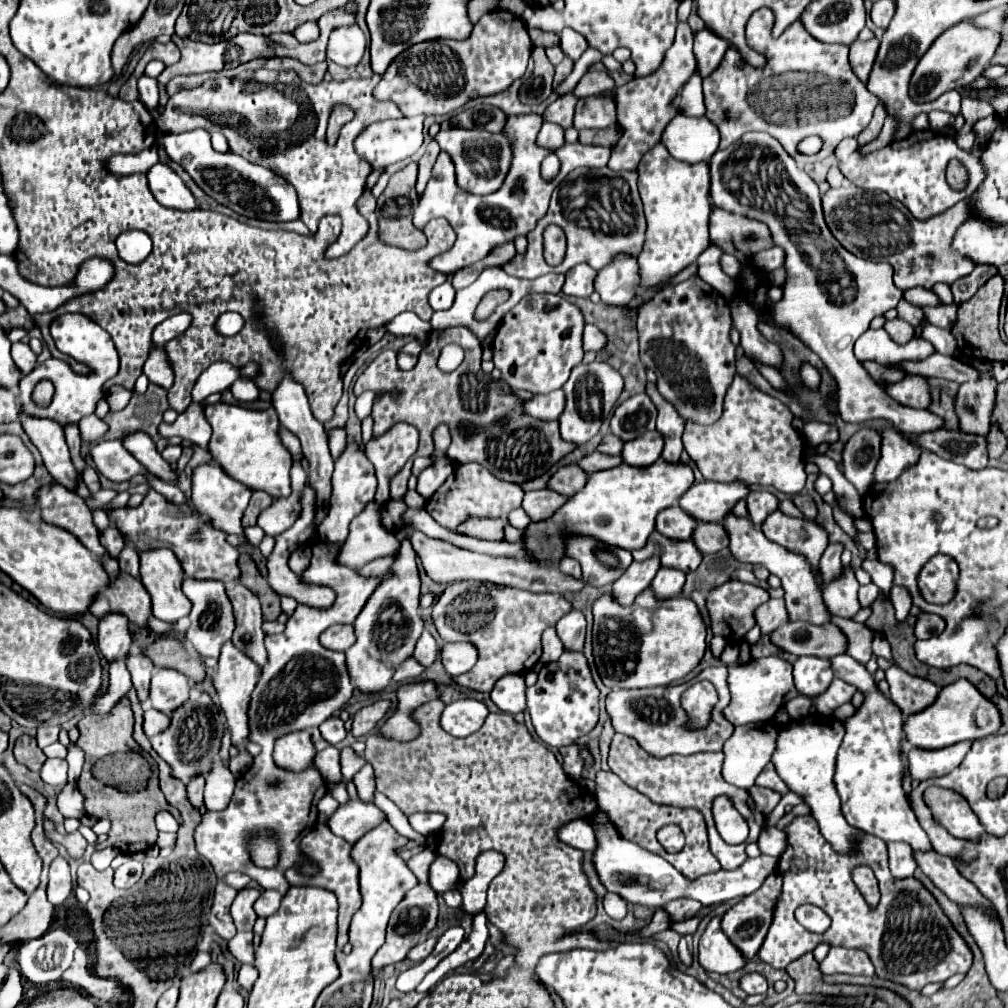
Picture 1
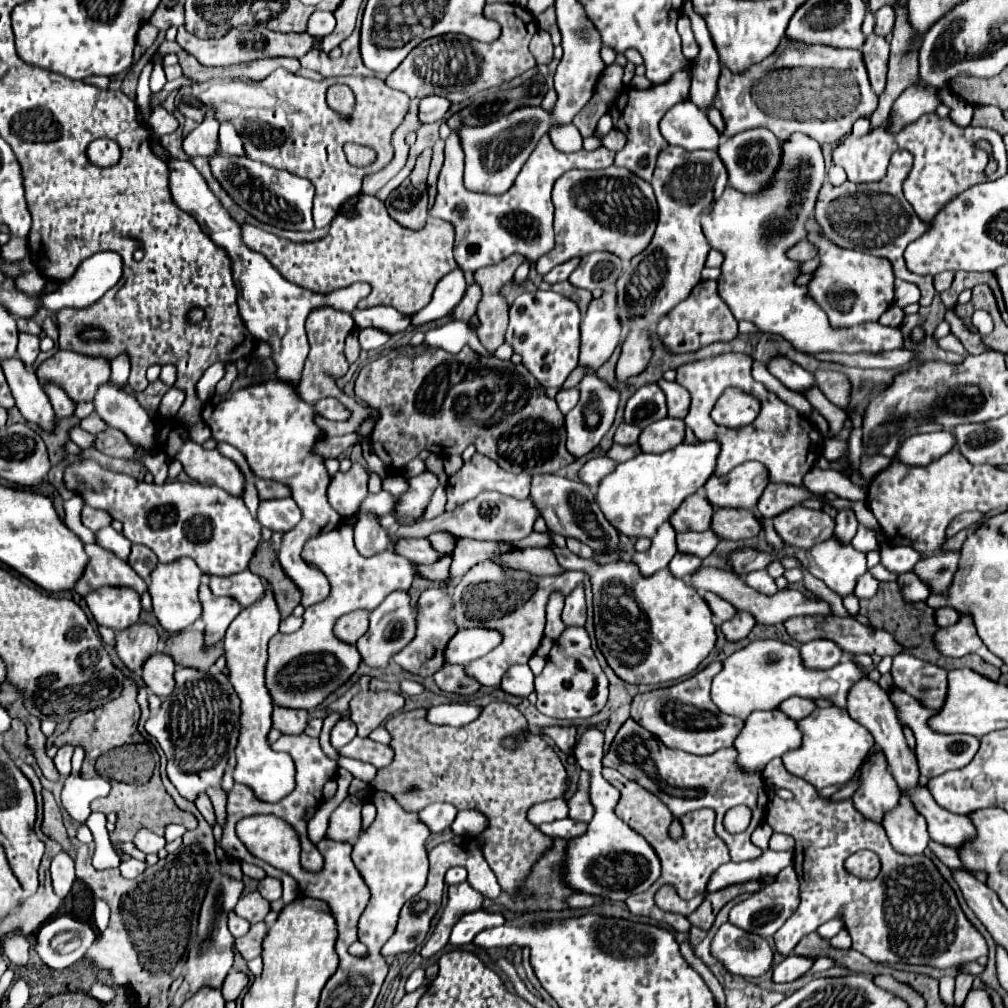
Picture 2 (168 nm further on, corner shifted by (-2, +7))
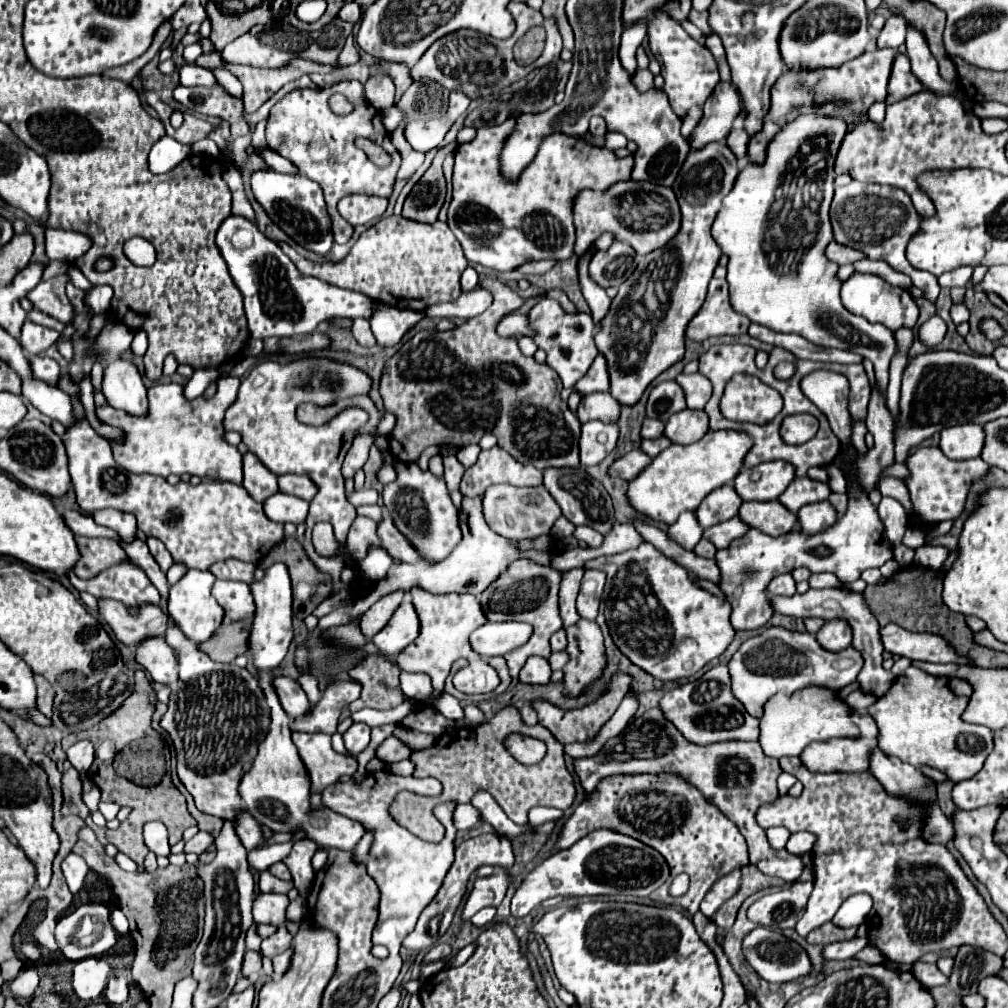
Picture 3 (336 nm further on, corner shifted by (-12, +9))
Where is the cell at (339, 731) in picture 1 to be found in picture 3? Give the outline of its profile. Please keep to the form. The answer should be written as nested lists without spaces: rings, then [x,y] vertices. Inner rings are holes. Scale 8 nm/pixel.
[[[354,723],[346,733],[344,733],[344,745],[348,749],[348,753],[358,755],[360,751],[364,751],[370,743],[370,727],[364,723]]]

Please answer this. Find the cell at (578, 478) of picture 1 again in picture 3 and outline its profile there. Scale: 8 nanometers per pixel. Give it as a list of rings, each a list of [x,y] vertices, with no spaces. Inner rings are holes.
[[[640,449],[630,451],[630,453],[626,453],[624,457],[620,457],[620,459],[616,459],[612,463],[610,475],[612,477],[622,477],[626,481],[632,481],[640,471],[644,471],[644,467],[648,467],[650,461],[652,459],[644,451],[640,451]]]

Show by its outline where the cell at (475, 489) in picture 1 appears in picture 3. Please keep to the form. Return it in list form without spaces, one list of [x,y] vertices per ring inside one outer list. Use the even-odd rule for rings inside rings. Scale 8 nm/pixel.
[[[494,445],[488,451],[480,451],[478,461],[466,469],[460,491],[462,495],[476,497],[486,487],[496,483],[508,483],[516,487],[536,487],[542,483],[542,471],[532,465],[518,463],[508,451]]]

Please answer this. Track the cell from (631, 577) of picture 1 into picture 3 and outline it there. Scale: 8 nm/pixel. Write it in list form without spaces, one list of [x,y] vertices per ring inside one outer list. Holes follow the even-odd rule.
[[[684,511],[680,517],[678,517],[678,521],[674,523],[674,525],[670,525],[670,529],[668,529],[668,535],[676,541],[676,543],[680,543],[682,547],[686,547],[686,549],[694,549],[696,547],[696,543],[702,539],[702,527],[700,527],[700,523],[698,523],[698,519],[696,519],[696,513],[694,511]]]

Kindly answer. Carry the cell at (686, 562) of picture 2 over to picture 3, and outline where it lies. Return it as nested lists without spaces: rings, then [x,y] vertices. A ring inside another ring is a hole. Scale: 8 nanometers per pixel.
[[[700,539],[700,543],[696,545],[694,553],[696,553],[696,555],[700,555],[700,557],[710,559],[710,557],[714,557],[714,555],[716,555],[716,547],[714,547],[708,539]]]

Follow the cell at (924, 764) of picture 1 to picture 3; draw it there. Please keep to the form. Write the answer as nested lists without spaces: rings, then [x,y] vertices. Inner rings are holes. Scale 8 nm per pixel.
[[[908,667],[896,677],[886,695],[868,707],[868,715],[876,721],[878,747],[884,753],[914,767],[928,765],[944,771],[950,781],[958,783],[974,777],[994,749],[992,731],[988,727],[970,725],[960,719],[966,705],[968,697],[954,695],[948,677],[936,677],[916,667]]]

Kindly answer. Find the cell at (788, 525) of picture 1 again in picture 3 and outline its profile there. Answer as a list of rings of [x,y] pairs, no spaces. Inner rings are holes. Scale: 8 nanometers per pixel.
[[[820,501],[814,505],[804,505],[798,511],[798,521],[802,525],[802,531],[808,535],[814,535],[822,529],[828,529],[836,523],[836,509],[830,501]]]

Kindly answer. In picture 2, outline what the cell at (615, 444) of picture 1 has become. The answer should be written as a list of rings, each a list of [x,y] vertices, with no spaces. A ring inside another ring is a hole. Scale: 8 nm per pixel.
[[[620,423],[616,433],[614,433],[614,441],[620,443],[620,445],[632,445],[632,443],[638,441],[638,435],[640,435],[640,429],[636,425]]]

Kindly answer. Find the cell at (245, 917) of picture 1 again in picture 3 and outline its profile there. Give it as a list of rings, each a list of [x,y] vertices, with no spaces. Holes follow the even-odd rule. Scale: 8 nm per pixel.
[[[260,893],[254,901],[254,921],[268,925],[282,925],[286,921],[288,897],[278,893]]]

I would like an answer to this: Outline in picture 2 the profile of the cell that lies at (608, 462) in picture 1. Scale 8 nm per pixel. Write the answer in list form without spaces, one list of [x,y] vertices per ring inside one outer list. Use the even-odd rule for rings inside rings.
[[[634,443],[634,445],[612,445],[604,455],[606,457],[610,457],[612,461],[616,461],[616,463],[624,463],[624,461],[628,461],[628,459],[632,459],[632,457],[636,457],[640,453],[640,447]]]

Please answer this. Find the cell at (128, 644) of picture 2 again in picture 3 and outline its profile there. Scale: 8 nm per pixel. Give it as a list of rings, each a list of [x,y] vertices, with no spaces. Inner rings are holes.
[[[98,599],[98,613],[110,625],[116,639],[128,647],[136,647],[140,641],[144,641],[146,637],[152,637],[152,635],[162,637],[164,631],[168,629],[168,621],[170,621],[168,615],[158,605],[140,605],[136,613],[130,613],[124,603],[118,603],[114,599]]]

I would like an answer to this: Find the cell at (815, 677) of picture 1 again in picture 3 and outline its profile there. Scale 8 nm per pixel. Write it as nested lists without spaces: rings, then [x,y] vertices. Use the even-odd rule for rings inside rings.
[[[830,619],[822,625],[816,639],[828,651],[842,651],[852,643],[852,629],[844,619]]]

